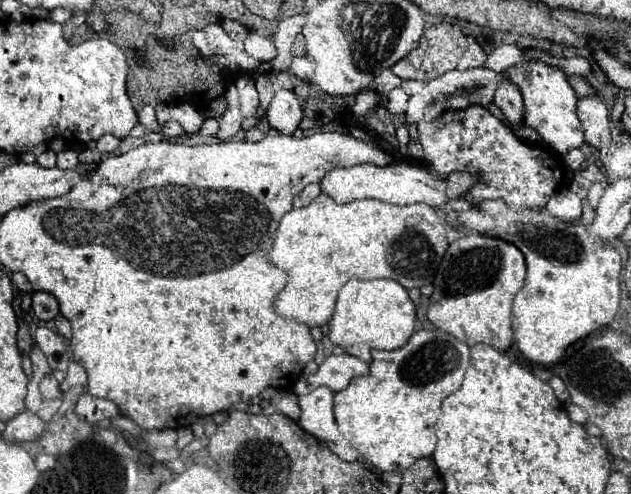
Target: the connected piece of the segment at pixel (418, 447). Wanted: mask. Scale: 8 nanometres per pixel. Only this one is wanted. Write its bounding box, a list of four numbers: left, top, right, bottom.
[334,328,464,474]

